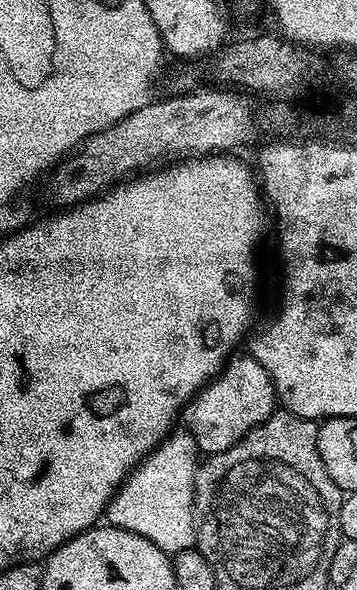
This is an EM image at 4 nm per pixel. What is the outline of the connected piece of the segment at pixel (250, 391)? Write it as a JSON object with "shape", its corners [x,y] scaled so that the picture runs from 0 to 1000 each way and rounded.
{"shape":[[[681,600],[641,607],[627,627],[560,658],[510,698],[513,722],[543,741],[552,766],[574,773],[608,771],[667,754],[689,734],[742,717],[776,695],[773,661],[745,625],[703,600]]]}

